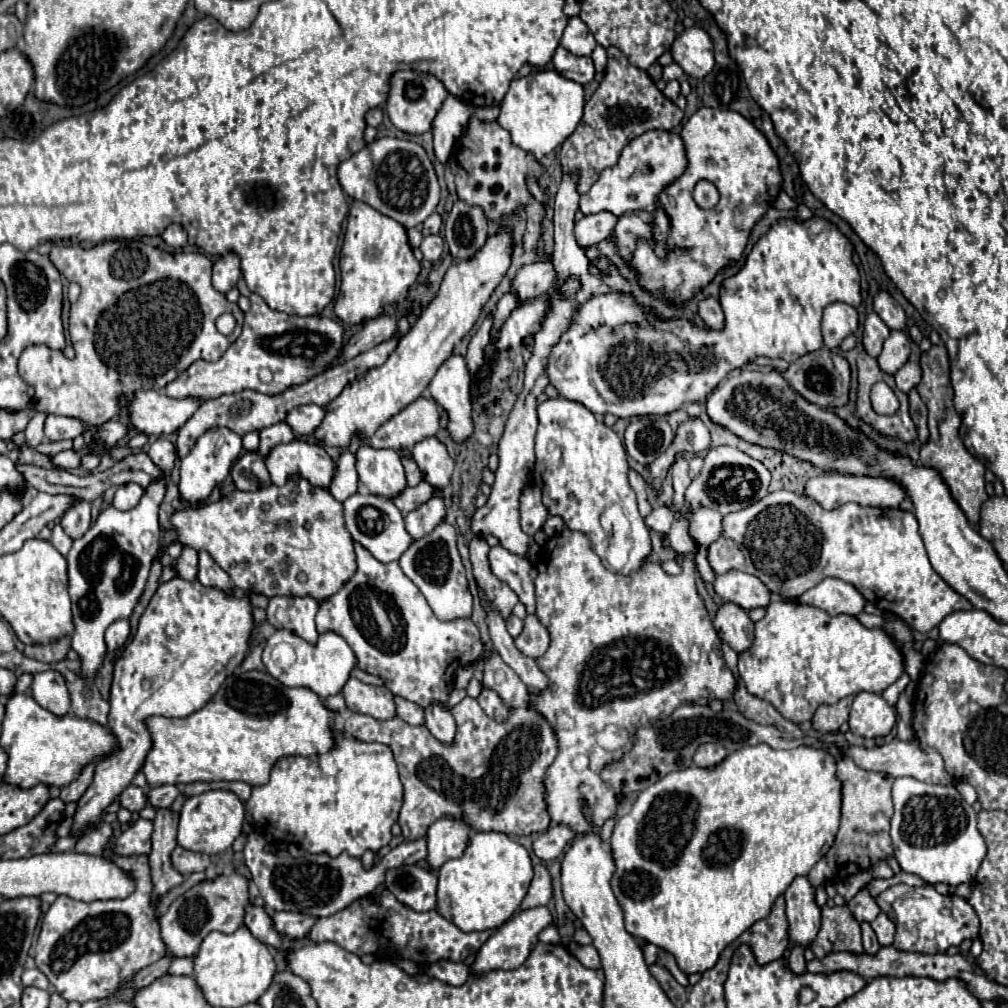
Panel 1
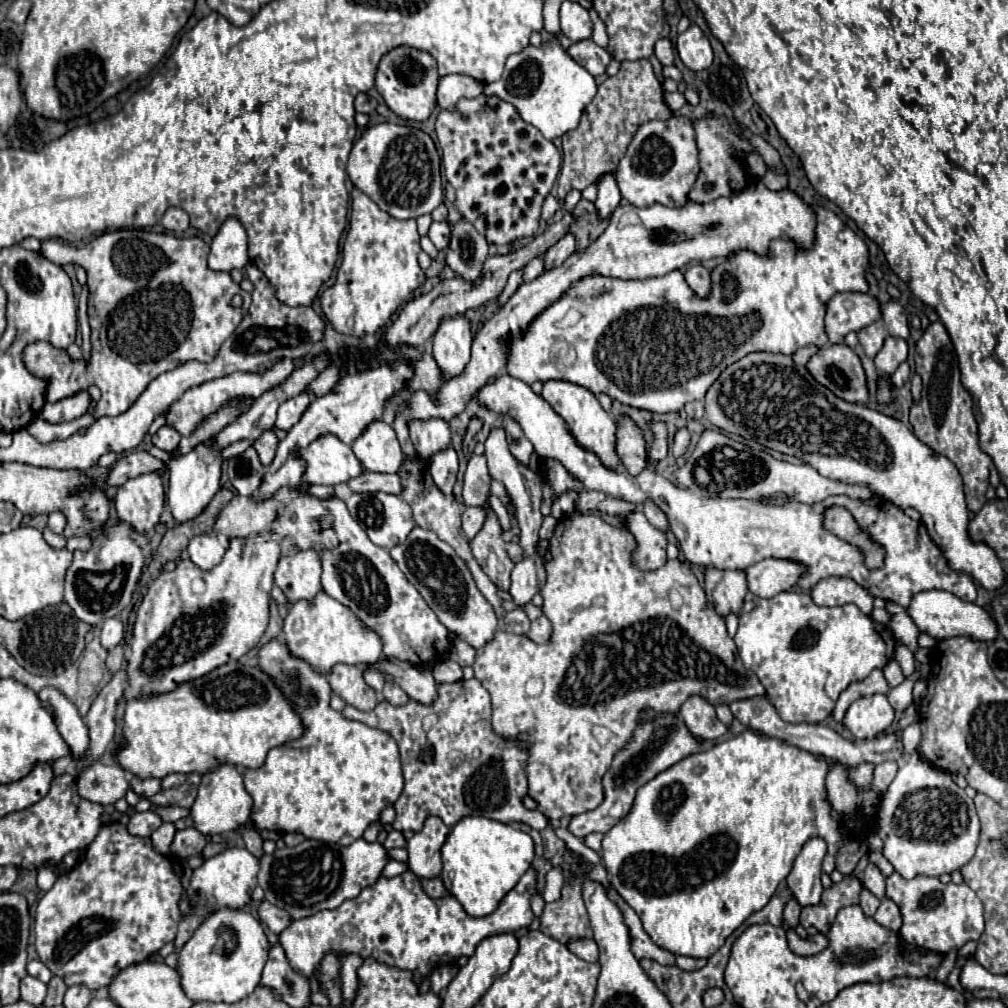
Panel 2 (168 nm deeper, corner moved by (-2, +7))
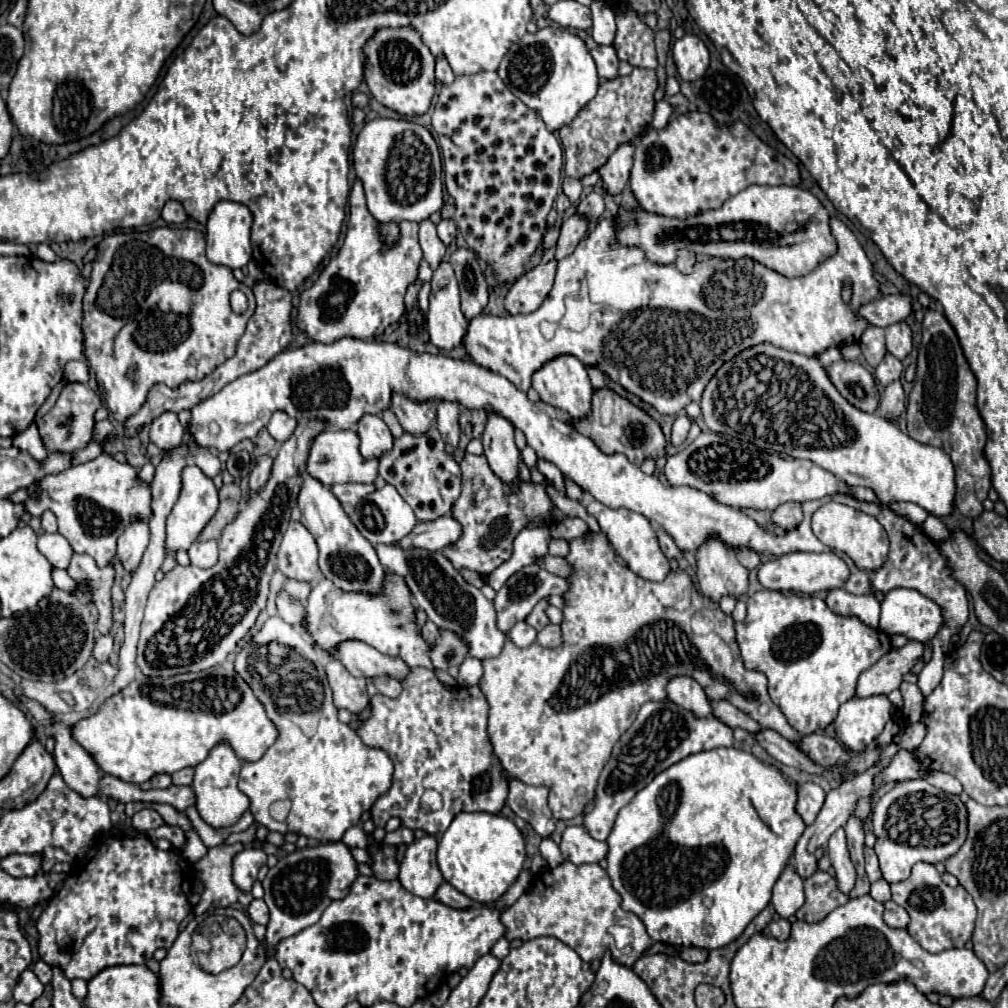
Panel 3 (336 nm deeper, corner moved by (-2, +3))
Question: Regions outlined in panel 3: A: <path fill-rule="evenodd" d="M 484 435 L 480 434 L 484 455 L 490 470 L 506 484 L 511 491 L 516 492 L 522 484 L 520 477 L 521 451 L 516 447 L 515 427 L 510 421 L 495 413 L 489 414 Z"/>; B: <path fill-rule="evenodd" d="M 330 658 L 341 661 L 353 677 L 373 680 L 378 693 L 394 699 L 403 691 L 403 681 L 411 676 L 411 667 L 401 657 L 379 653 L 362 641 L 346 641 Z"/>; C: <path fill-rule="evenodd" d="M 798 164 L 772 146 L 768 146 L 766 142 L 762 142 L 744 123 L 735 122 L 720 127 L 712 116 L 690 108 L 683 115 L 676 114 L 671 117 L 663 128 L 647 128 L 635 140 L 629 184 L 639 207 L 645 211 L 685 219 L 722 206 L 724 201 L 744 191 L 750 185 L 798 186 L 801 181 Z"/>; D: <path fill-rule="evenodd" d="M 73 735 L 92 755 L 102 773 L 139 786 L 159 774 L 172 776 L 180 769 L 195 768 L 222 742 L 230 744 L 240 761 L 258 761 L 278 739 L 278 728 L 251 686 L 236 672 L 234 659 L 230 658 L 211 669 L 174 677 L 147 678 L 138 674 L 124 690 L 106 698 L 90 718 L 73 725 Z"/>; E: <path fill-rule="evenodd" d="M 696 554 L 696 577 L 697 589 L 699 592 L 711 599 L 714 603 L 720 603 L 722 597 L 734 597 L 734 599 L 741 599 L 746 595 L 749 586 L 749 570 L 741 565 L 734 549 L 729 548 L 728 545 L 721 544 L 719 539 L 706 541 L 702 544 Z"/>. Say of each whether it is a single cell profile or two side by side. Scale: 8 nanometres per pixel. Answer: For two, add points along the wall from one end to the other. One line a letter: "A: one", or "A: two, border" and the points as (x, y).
A: one
B: two, border (372, 679), (380, 676), (389, 676), (402, 682)
C: one
D: one
E: one

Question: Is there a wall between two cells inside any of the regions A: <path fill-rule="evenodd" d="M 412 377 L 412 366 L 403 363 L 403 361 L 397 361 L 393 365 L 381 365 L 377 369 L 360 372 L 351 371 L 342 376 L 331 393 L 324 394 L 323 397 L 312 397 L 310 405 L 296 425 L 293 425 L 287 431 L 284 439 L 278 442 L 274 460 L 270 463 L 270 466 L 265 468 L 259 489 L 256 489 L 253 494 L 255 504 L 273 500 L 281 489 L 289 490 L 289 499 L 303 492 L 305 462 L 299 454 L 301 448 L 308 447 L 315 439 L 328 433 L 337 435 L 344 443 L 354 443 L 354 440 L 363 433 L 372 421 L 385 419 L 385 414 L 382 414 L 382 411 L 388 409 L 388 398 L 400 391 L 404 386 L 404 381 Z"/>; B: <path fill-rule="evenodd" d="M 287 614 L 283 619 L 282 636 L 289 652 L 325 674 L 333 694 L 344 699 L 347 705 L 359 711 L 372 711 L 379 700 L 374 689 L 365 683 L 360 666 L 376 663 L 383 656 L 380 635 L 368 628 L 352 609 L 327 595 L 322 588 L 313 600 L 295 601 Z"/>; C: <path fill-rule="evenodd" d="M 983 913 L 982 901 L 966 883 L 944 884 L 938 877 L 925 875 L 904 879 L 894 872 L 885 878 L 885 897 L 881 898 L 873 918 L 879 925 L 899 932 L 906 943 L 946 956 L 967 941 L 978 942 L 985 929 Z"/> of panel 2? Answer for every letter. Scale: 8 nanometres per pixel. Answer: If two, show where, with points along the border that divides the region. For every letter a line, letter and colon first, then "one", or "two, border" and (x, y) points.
A: one
B: two, border (359, 667), (355, 664), (339, 662), (325, 674)
C: two, border (885, 897), (889, 898), (900, 911), (902, 922), (899, 931)

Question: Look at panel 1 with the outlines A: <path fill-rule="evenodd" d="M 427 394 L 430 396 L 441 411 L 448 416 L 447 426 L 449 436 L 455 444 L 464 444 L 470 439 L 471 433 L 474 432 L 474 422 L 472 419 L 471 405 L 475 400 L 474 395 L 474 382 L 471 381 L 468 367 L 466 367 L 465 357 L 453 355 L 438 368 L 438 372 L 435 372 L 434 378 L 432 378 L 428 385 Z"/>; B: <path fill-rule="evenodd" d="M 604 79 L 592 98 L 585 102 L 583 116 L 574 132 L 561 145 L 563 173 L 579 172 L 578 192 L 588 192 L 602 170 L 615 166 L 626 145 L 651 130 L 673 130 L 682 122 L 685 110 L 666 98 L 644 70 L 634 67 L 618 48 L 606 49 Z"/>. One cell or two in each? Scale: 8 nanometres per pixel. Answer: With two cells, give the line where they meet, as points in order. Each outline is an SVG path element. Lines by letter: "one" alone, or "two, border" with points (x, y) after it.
A: one
B: one

